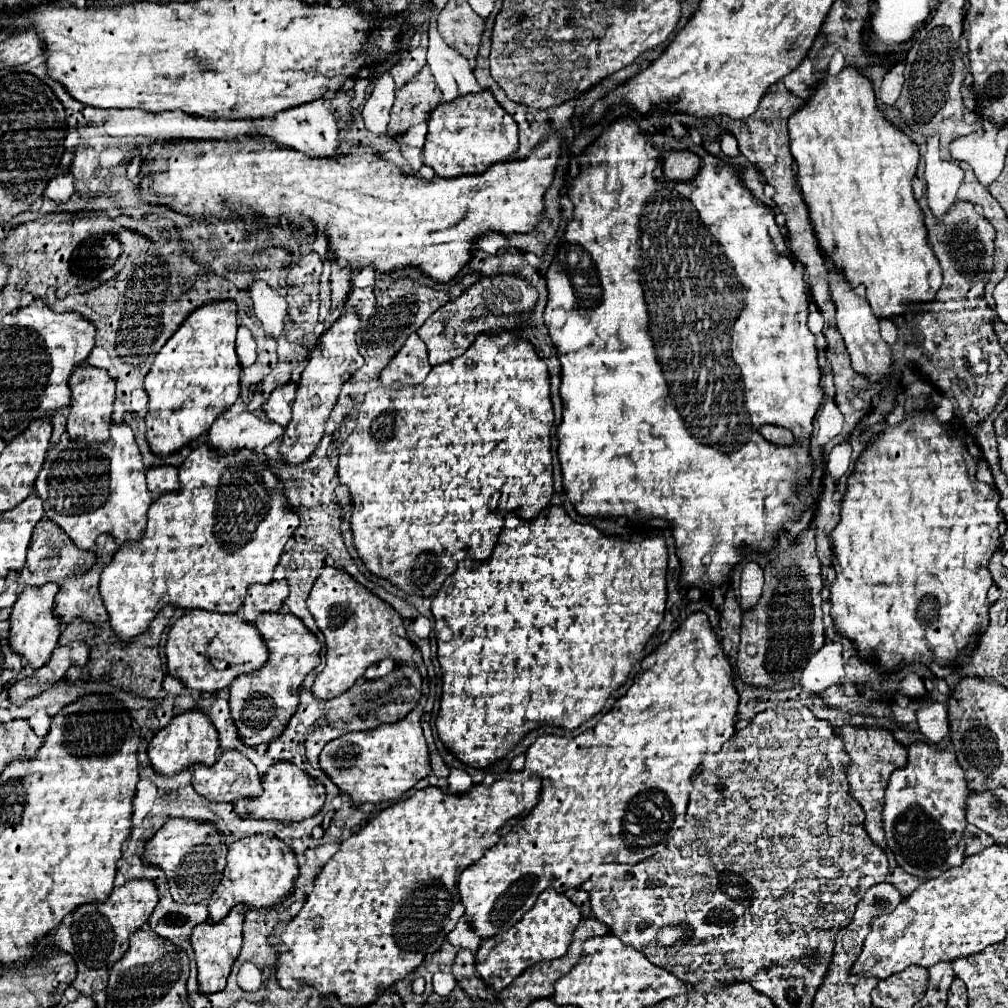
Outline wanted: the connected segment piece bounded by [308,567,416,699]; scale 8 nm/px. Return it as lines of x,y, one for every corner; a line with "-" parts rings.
324,567
322,575
316,579
310,597
308,609
324,633
326,645
326,667
316,677
312,685
312,693
320,699
332,699
340,693
348,691
356,679
364,675
364,671
376,661
390,657
400,665
412,665
416,647
410,643
402,617
366,587
358,585
348,573
336,567

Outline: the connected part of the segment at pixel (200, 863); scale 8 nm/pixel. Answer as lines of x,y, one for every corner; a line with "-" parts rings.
170,819
148,843
142,861
160,867
166,875
172,899
182,905
202,903
210,899
216,885
222,879
226,865
226,843
224,835
214,823
198,823
186,819

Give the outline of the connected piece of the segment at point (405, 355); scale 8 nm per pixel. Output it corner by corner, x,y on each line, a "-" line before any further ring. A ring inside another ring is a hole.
414,333
406,339
396,357
384,367
380,373
380,381
386,387
394,387
394,383
402,385
418,385
430,373
430,363
426,357
426,345

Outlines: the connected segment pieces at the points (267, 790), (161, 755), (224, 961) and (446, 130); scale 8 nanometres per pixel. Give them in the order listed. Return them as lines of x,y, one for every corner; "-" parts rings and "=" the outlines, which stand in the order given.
278,761
274,763
264,781
262,781
264,793
256,797
254,801
238,801
234,805
234,811
240,817
250,819
270,819
270,821
282,821
282,823
296,823
308,817
314,817
324,807
324,787
320,781
314,781
310,775
300,771
296,765
=
190,711
190,713
182,713
182,715
174,717
170,721
170,725
166,729
158,731
154,735
154,739
150,741
150,745
148,745
150,765
154,767
156,773
166,775
166,777
174,777
182,769
190,769
192,765
198,765
198,763
214,765
218,753
220,753
220,749
218,749
218,731
198,711
=
236,905
222,923
202,923
194,927
190,943
194,949
196,965
198,965
198,993
210,995
218,993
226,987
226,979
230,975
230,969
240,953
242,947
242,921
244,921
244,905
=
474,93
458,97
448,103
440,103
428,121
428,137
422,149
424,165
432,167
438,177
460,177
460,175
480,175
494,163
510,159
518,149
518,127
516,121
494,101
492,93

